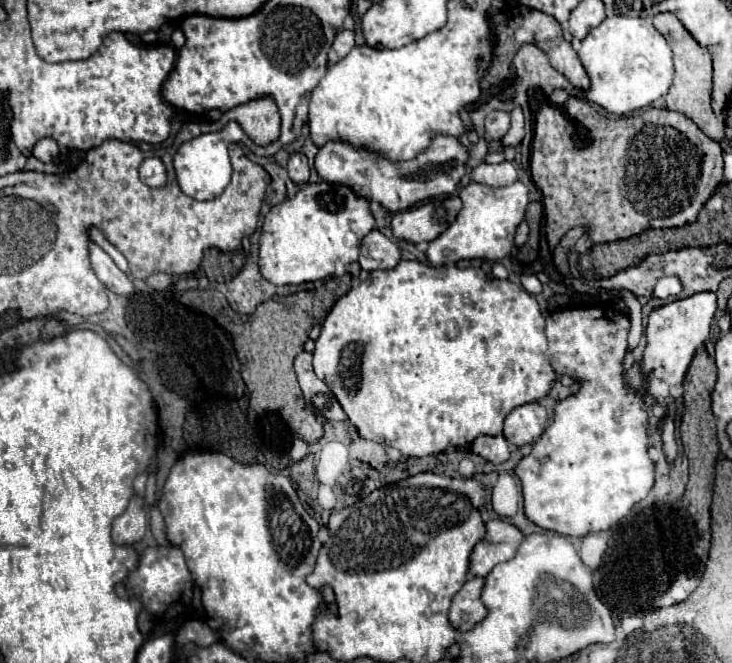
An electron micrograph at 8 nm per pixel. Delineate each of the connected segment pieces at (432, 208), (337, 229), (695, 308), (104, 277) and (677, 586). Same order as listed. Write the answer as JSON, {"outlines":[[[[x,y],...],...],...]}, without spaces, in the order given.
{"outlines":[[[[450,195],[446,199],[436,199],[416,209],[400,211],[392,217],[392,233],[394,237],[410,243],[428,243],[452,225],[460,209],[460,197]]],[[[306,185],[294,197],[274,205],[262,223],[258,267],[260,275],[274,285],[318,281],[334,275],[336,263],[358,261],[360,241],[374,229],[368,201],[356,197],[346,185]]],[[[696,293],[686,299],[678,299],[672,303],[666,303],[662,307],[652,309],[646,325],[646,347],[642,355],[642,371],[646,375],[646,391],[650,397],[654,397],[664,409],[666,417],[660,425],[660,437],[666,461],[672,465],[676,457],[676,439],[674,439],[674,413],[676,413],[676,401],[670,395],[672,387],[680,387],[684,381],[684,375],[688,371],[688,365],[700,345],[710,335],[710,323],[716,313],[716,295],[714,293]]],[[[90,241],[88,245],[88,253],[90,253],[90,263],[94,273],[98,275],[98,279],[114,293],[118,295],[126,295],[130,297],[134,293],[134,285],[132,281],[126,277],[126,273],[122,273],[116,263],[110,259],[108,253],[104,253],[96,243]]],[[[678,573],[676,579],[672,581],[672,585],[668,587],[668,591],[662,593],[660,599],[654,603],[654,609],[670,607],[670,605],[676,605],[676,603],[684,601],[696,587],[698,587],[698,579],[694,579],[694,583],[692,583],[692,581],[688,581],[686,573]]]]}

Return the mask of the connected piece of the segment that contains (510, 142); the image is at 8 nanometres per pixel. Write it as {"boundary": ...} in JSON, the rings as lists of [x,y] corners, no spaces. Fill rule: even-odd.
{"boundary":[[[516,107],[510,117],[512,117],[512,125],[510,125],[508,133],[500,141],[504,147],[516,147],[522,141],[522,137],[524,137],[524,115],[522,115],[522,109]]]}

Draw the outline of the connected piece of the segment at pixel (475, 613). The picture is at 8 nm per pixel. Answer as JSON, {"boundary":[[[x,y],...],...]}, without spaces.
{"boundary":[[[472,577],[454,595],[450,611],[448,611],[448,619],[450,619],[450,625],[454,629],[468,631],[486,617],[486,607],[480,599],[482,587],[484,587],[484,579]]]}

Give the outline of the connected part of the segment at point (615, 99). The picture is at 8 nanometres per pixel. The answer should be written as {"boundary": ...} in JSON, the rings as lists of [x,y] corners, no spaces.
{"boundary":[[[606,17],[584,37],[578,57],[590,77],[590,89],[586,93],[588,99],[616,115],[652,105],[658,97],[668,93],[674,77],[672,51],[664,41],[664,35],[654,29],[648,17]]]}

